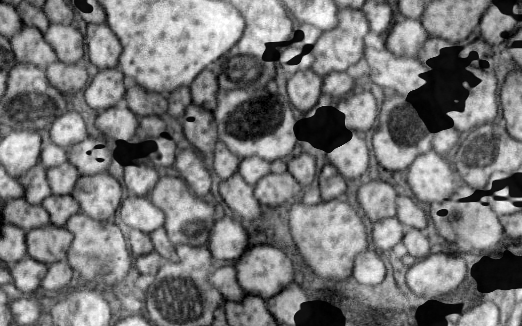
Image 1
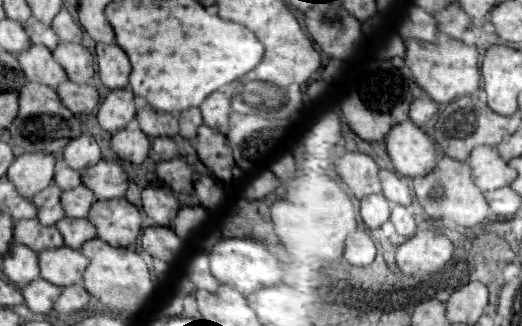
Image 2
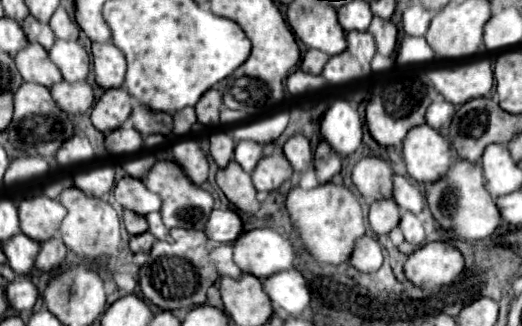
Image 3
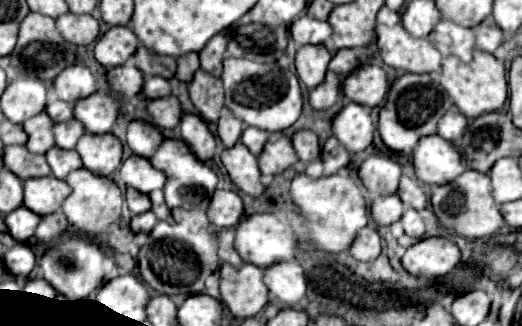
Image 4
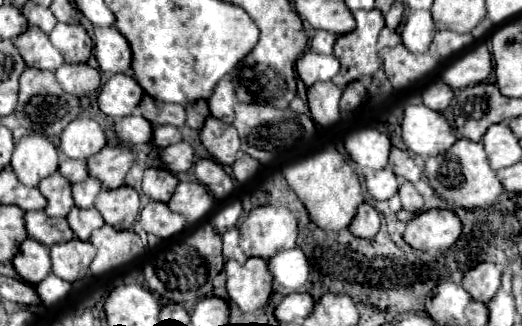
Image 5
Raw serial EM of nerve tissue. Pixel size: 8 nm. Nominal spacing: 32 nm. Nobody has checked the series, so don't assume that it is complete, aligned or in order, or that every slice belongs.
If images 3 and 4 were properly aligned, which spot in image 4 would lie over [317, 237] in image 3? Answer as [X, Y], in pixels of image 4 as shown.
[318, 226]

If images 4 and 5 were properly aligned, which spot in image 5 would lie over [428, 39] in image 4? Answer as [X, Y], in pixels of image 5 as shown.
[430, 53]

